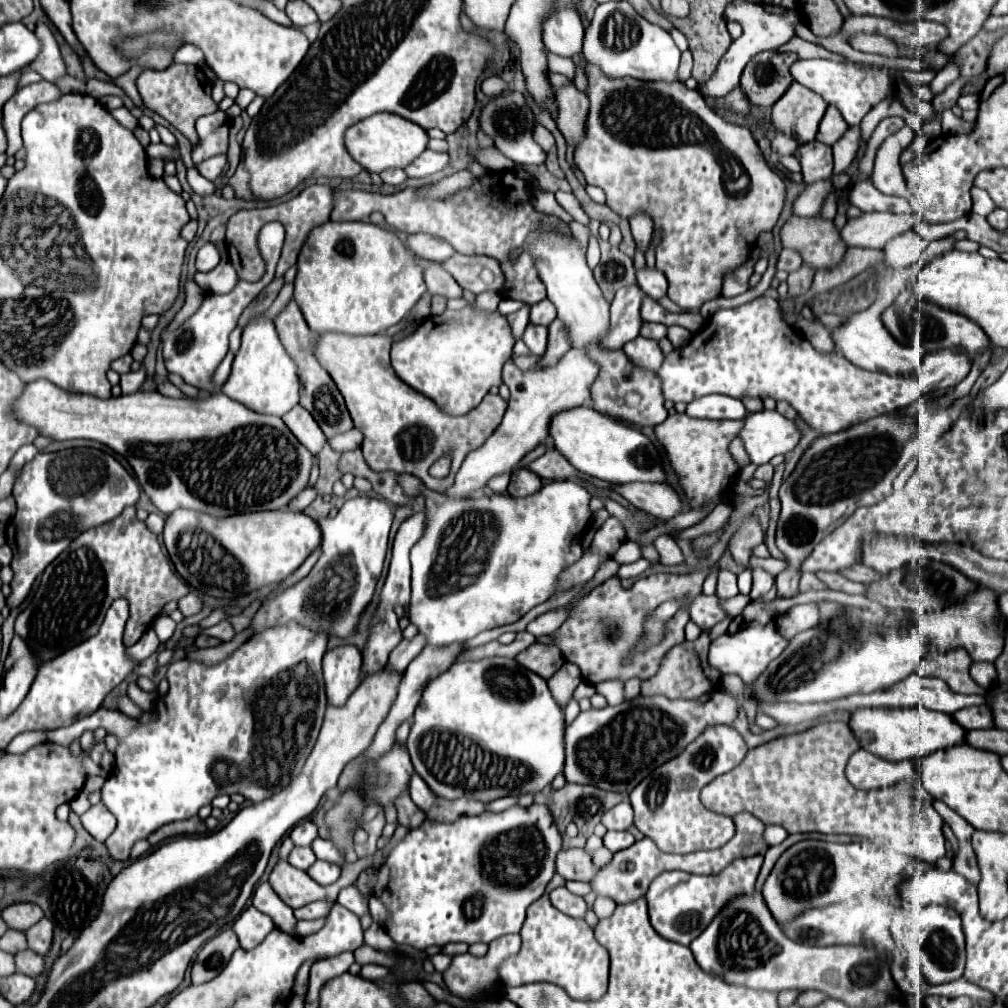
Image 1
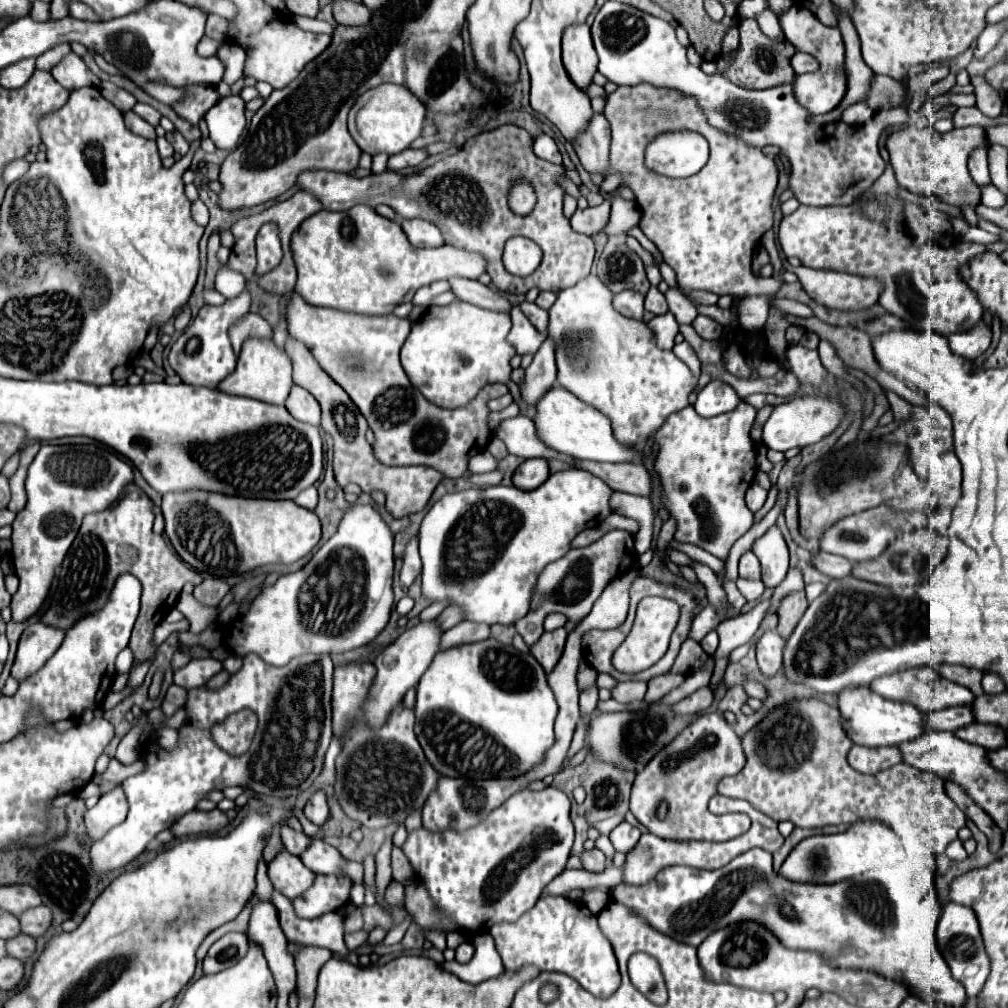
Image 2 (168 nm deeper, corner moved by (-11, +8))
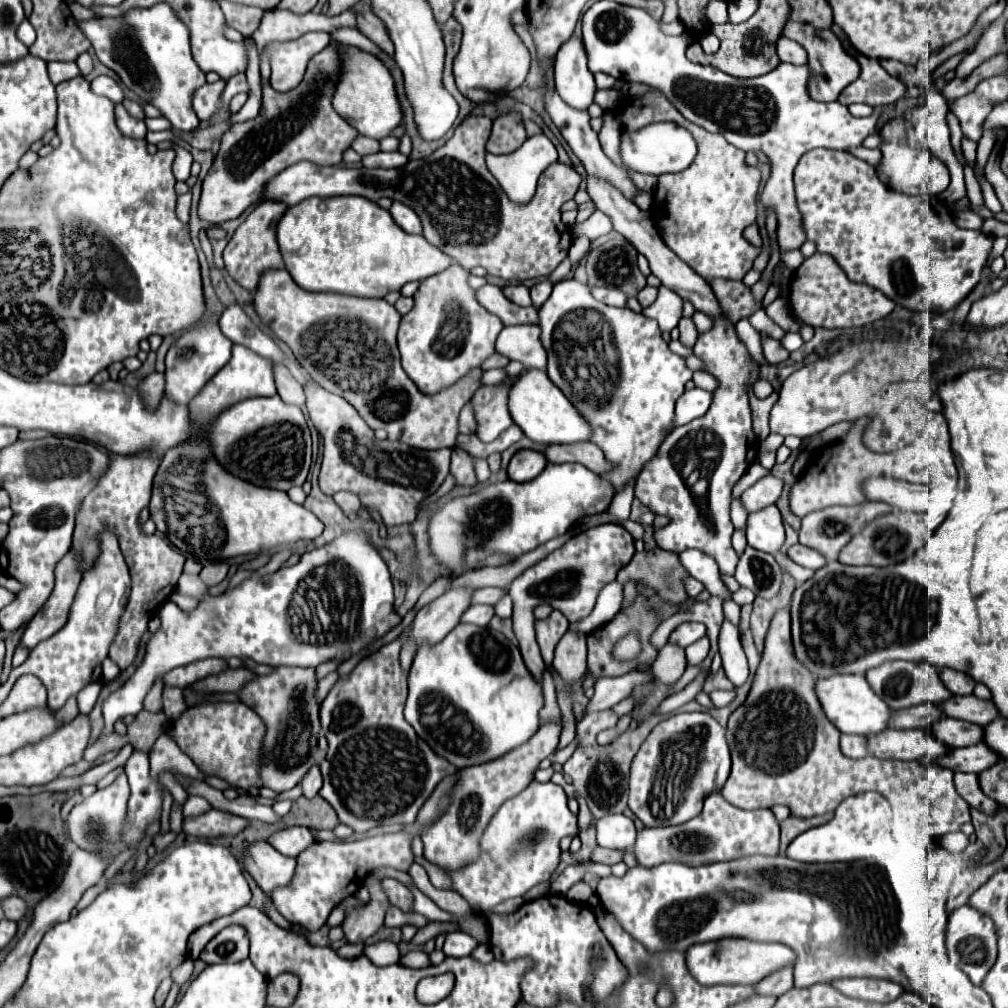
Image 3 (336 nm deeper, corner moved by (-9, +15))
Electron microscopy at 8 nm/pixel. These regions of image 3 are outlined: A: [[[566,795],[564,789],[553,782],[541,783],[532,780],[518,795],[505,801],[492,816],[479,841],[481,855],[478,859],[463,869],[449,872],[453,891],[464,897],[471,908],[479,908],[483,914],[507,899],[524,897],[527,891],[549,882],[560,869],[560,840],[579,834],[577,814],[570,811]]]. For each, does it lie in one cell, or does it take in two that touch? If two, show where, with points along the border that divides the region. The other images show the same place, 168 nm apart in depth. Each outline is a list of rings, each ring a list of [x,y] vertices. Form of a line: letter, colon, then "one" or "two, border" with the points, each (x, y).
A: one

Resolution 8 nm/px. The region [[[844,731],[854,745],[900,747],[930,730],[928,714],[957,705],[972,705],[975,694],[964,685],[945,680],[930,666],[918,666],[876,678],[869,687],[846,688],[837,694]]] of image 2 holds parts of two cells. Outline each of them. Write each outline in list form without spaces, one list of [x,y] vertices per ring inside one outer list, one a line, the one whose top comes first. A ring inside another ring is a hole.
[[[918,666],[881,676],[869,684],[869,687],[871,692],[882,696],[882,698],[912,704],[927,714],[957,705],[972,705],[975,700],[975,694],[972,691],[968,691],[964,685],[945,680],[940,674],[936,674],[930,666]]]
[[[870,687],[846,688],[837,695],[842,727],[854,745],[874,748],[900,747],[900,744],[920,739],[920,736],[930,730],[927,712],[912,704],[882,698],[871,692]]]

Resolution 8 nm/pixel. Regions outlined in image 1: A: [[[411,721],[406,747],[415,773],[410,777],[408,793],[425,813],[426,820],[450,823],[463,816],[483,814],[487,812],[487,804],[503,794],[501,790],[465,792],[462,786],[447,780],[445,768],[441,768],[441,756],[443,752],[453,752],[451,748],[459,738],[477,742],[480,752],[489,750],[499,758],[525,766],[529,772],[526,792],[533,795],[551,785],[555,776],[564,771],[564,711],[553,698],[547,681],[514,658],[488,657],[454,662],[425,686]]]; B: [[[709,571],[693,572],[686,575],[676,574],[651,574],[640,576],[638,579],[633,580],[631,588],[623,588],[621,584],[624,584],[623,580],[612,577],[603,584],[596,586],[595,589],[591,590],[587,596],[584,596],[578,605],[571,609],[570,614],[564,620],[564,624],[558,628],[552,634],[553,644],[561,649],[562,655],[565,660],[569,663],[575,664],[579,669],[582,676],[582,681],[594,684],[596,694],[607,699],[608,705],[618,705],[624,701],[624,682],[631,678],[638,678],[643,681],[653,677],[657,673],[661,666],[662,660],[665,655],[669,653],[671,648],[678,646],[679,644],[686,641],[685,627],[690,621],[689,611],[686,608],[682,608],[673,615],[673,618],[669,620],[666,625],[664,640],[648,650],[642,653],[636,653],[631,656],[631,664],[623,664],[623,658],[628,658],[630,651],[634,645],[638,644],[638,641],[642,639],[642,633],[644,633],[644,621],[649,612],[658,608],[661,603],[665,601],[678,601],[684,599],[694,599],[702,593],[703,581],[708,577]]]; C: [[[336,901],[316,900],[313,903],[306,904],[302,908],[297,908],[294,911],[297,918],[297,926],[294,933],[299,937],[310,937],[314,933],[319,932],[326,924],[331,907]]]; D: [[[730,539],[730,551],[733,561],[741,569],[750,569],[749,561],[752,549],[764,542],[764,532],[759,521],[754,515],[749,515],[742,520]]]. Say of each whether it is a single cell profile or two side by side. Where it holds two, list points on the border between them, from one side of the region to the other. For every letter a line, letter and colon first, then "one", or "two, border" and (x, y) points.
A: two, border (415, 773), (439, 797), (452, 799), (465, 795), (484, 800), (487, 803)
B: two, border (623, 683), (618, 679), (606, 679), (594, 685)
C: two, border (327, 916), (312, 919), (298, 921)
D: one

